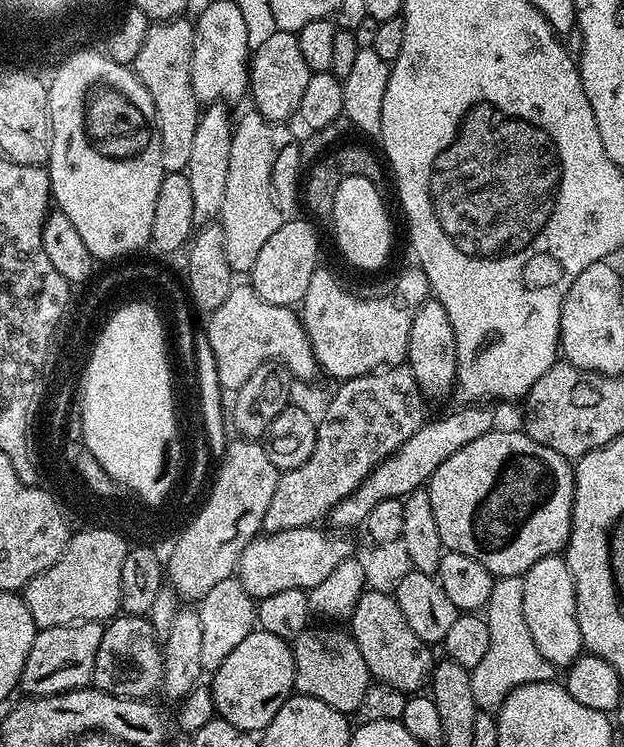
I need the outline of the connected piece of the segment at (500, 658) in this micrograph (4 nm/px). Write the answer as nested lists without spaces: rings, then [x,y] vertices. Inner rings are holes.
[[[523,576],[493,579],[490,598],[483,613],[484,620],[490,626],[490,646],[486,646],[482,662],[470,670],[470,690],[474,690],[477,709],[499,709],[501,702],[518,686],[553,679],[554,665],[542,658],[538,646],[534,646],[530,626],[526,626],[526,614],[522,610],[522,597],[525,594]]]

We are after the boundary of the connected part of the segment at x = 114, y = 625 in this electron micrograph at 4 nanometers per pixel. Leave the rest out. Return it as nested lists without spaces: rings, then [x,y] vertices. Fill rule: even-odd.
[[[117,615],[104,624],[102,642],[94,657],[92,684],[98,690],[121,696],[123,700],[152,698],[164,682],[164,649],[147,616]]]

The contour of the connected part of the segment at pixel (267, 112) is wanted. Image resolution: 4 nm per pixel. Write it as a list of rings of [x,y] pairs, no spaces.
[[[277,31],[270,39],[251,53],[248,61],[248,92],[254,103],[255,111],[267,120],[282,124],[299,113],[302,106],[302,94],[306,91],[312,77],[311,70],[302,59],[302,49],[298,47],[295,32]]]

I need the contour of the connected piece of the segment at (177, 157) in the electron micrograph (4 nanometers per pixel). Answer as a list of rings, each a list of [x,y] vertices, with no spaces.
[[[186,19],[153,23],[149,27],[146,42],[142,42],[142,50],[138,50],[138,58],[134,58],[130,65],[154,102],[156,121],[160,124],[162,166],[165,172],[183,172],[187,169],[194,143],[194,130],[198,130],[202,115],[201,101],[196,99],[190,82],[196,30],[193,21]]]

